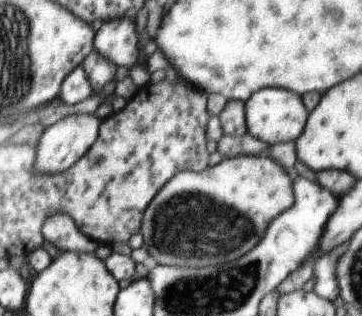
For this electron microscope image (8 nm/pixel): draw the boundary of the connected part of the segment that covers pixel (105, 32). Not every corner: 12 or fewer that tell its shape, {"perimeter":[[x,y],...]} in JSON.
{"perimeter":[[133,18],[102,23],[94,48],[117,66],[139,62]]}

